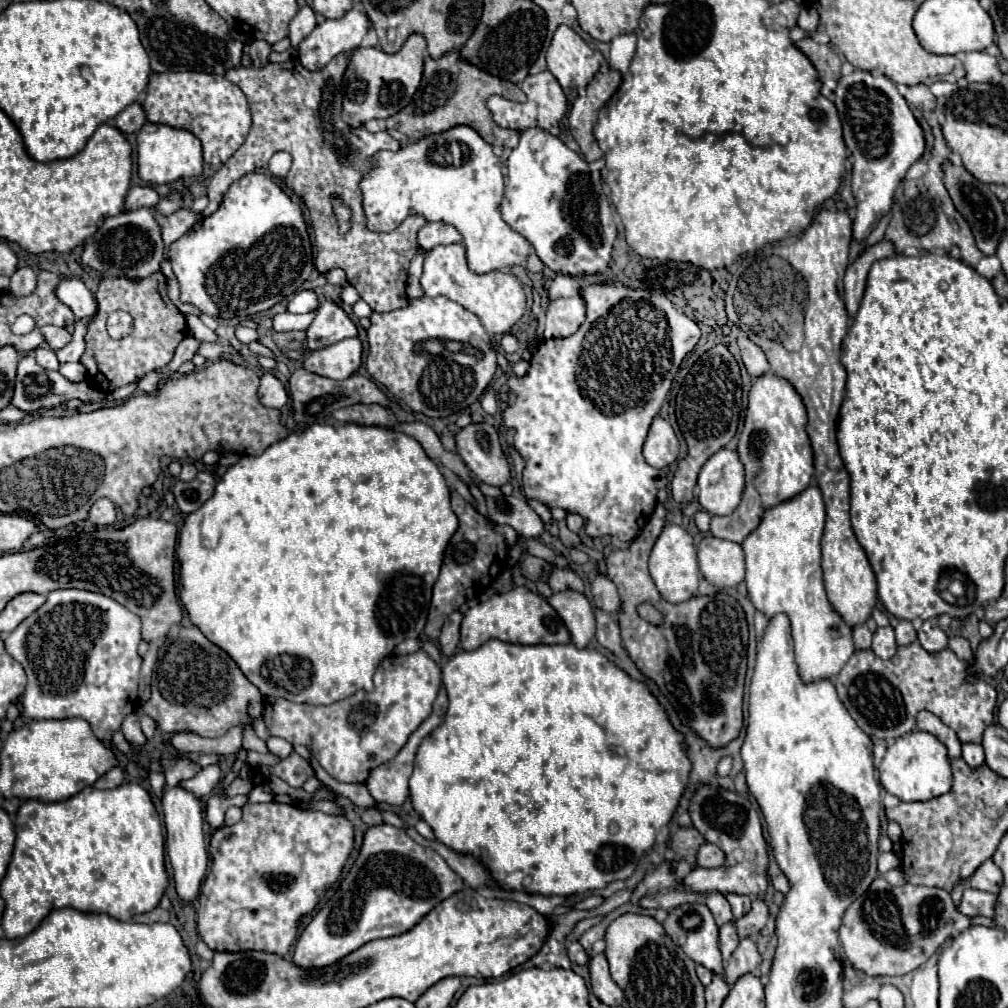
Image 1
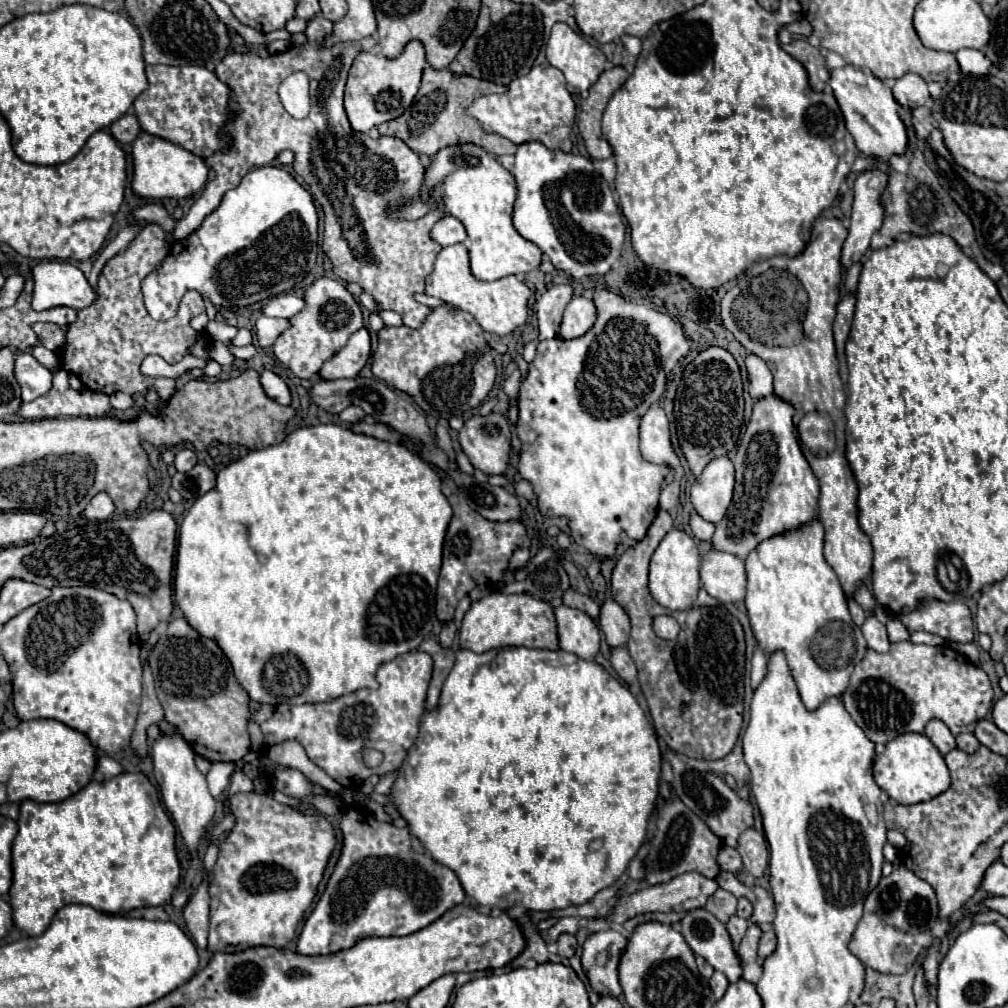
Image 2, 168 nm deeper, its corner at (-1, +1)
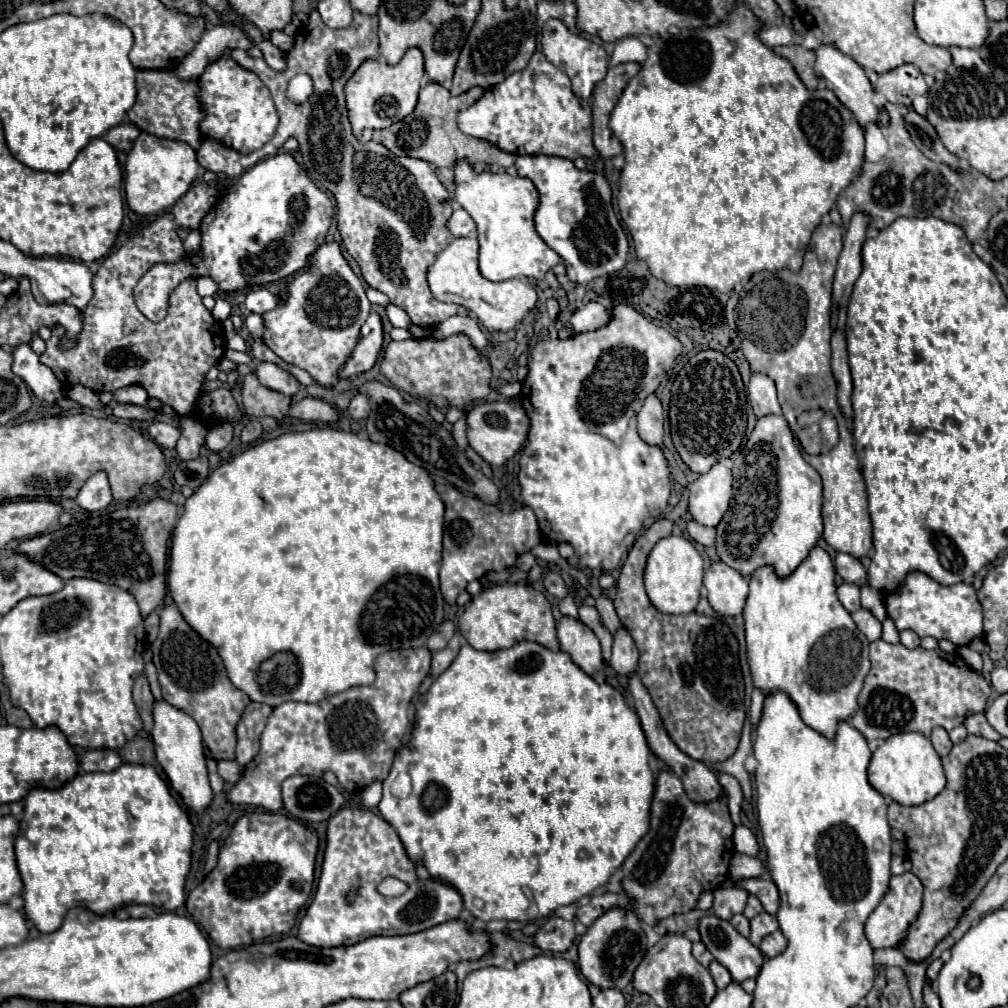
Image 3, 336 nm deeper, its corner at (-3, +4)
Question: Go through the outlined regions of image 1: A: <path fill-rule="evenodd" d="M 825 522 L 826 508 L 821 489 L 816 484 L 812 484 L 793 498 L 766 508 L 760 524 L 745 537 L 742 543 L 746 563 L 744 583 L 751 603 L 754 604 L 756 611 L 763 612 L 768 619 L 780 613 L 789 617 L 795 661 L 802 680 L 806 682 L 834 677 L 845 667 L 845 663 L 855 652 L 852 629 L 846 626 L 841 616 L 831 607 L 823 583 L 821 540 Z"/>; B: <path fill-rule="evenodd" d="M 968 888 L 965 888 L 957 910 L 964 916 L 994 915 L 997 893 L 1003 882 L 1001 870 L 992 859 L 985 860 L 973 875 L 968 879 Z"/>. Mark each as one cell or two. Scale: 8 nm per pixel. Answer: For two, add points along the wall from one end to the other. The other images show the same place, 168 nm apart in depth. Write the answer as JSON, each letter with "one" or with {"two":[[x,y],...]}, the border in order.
{"A":"one","B":{"two":[[969,887],[983,890],[996,894]]}}

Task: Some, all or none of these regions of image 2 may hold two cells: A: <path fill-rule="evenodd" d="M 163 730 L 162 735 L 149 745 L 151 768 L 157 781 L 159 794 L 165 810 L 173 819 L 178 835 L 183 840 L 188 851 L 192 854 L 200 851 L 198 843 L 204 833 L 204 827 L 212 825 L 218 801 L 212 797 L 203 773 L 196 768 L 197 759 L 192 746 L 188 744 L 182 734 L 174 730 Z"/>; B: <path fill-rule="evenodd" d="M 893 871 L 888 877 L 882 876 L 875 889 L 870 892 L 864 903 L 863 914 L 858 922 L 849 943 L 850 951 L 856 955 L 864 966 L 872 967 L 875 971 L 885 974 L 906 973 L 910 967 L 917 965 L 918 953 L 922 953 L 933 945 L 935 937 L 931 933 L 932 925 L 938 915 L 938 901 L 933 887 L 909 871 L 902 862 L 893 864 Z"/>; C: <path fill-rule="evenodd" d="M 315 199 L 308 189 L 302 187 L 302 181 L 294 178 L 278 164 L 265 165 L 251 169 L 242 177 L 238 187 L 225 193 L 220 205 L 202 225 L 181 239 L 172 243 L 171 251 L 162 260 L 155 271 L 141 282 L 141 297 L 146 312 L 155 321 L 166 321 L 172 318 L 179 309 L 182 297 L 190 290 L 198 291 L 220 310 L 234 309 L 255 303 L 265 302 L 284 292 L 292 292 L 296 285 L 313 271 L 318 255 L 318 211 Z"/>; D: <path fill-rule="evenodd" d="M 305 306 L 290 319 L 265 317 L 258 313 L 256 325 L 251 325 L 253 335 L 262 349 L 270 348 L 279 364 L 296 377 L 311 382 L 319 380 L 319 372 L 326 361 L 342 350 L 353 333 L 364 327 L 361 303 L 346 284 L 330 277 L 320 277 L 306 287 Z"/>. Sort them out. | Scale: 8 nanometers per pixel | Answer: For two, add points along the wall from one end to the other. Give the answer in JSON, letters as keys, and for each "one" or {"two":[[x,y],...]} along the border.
{"A":"one","B":"one","C":"one","D":{"two":[[288,319],[289,324],[277,336],[270,348]]}}

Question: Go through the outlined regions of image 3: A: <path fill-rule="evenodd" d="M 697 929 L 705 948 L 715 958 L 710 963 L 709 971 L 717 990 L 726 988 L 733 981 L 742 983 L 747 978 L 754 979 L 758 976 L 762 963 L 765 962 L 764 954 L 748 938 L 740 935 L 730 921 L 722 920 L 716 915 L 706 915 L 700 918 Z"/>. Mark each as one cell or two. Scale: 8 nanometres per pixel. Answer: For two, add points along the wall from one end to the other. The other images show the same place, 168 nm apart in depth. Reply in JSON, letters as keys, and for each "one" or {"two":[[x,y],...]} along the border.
{"A":{"two":[[715,959],[727,969],[732,981]]}}

